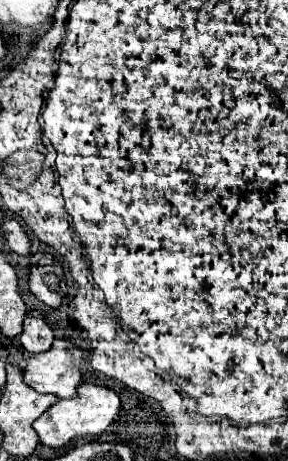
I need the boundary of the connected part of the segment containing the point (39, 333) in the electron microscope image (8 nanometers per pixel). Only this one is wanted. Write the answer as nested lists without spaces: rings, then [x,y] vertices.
[[[29,315],[23,321],[23,333],[19,335],[21,345],[29,351],[29,353],[43,353],[51,347],[53,343],[53,329],[45,323],[43,317],[33,317]]]

